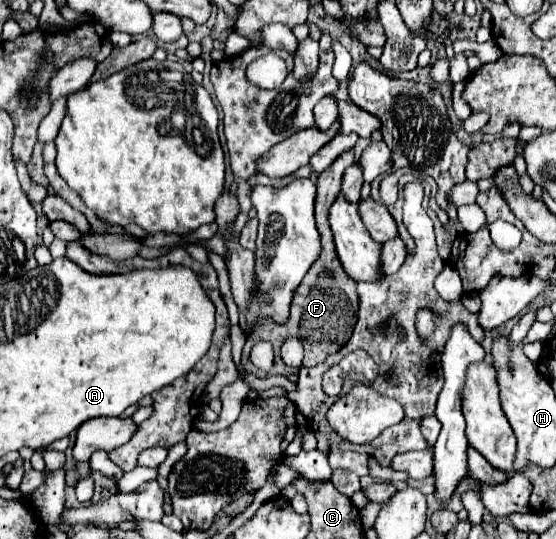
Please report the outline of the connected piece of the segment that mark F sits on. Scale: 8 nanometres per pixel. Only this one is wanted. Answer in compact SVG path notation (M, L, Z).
M354 149L344 151L326 171L322 171L318 175L318 197L316 197L316 225L318 231L322 235L322 253L318 257L318 275L310 273L310 281L308 285L300 285L298 293L294 295L292 301L292 313L290 313L290 321L286 325L258 325L258 329L254 329L254 333L246 339L244 351L242 351L242 365L244 369L248 369L252 375L258 375L256 367L250 361L250 349L254 347L254 343L258 341L270 341L274 347L274 375L288 375L288 373L298 373L296 367L288 367L282 363L280 359L280 345L284 343L284 339L296 335L304 341L304 367L314 367L316 363L326 361L328 355L336 353L342 345L346 345L346 341L350 339L350 333L354 331L356 319L358 319L358 293L356 293L356 281L352 277L346 275L346 271L342 269L342 263L338 261L336 253L334 253L334 243L330 237L330 227L326 221L326 211L330 209L330 205L334 203L334 197L340 193L340 185L342 185L342 175L344 169L350 167L354 163Z

